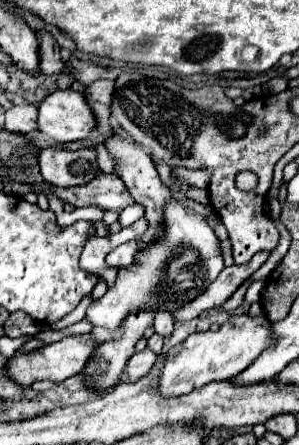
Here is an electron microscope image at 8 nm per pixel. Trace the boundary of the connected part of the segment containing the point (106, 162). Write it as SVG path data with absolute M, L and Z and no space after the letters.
M93 145L93 149L97 151L97 165L103 173L113 173L113 159L107 153L107 149L103 145Z

